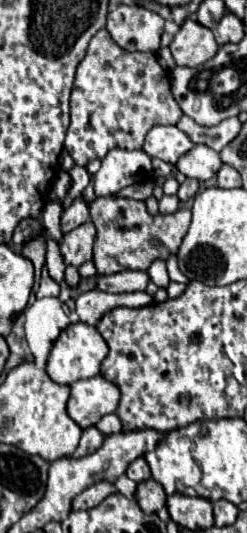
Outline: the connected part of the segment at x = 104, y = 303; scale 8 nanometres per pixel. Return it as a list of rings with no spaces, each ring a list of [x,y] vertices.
[[[85,292],[77,298],[75,312],[79,314],[81,322],[95,326],[99,322],[99,316],[103,312],[109,312],[117,306],[129,306],[129,308],[141,308],[151,304],[153,298],[147,292],[131,292],[131,294],[109,294],[109,292]]]

